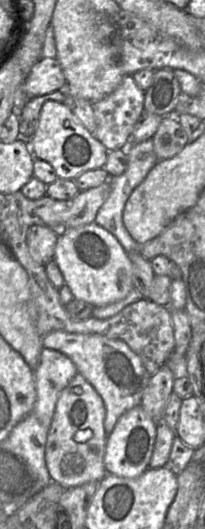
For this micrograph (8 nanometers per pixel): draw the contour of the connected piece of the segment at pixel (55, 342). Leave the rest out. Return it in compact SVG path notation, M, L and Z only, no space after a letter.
M51 331L42 338L44 348L60 351L75 364L79 373L102 397L106 408L104 429L110 434L118 419L135 406L141 405L150 376L141 359L122 340L102 335Z

